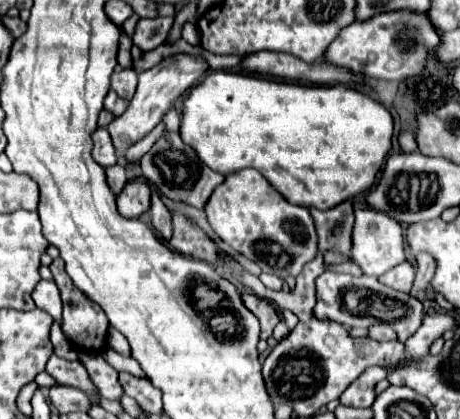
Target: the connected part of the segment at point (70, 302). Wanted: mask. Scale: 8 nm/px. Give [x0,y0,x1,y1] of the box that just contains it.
[49,259,107,353]

